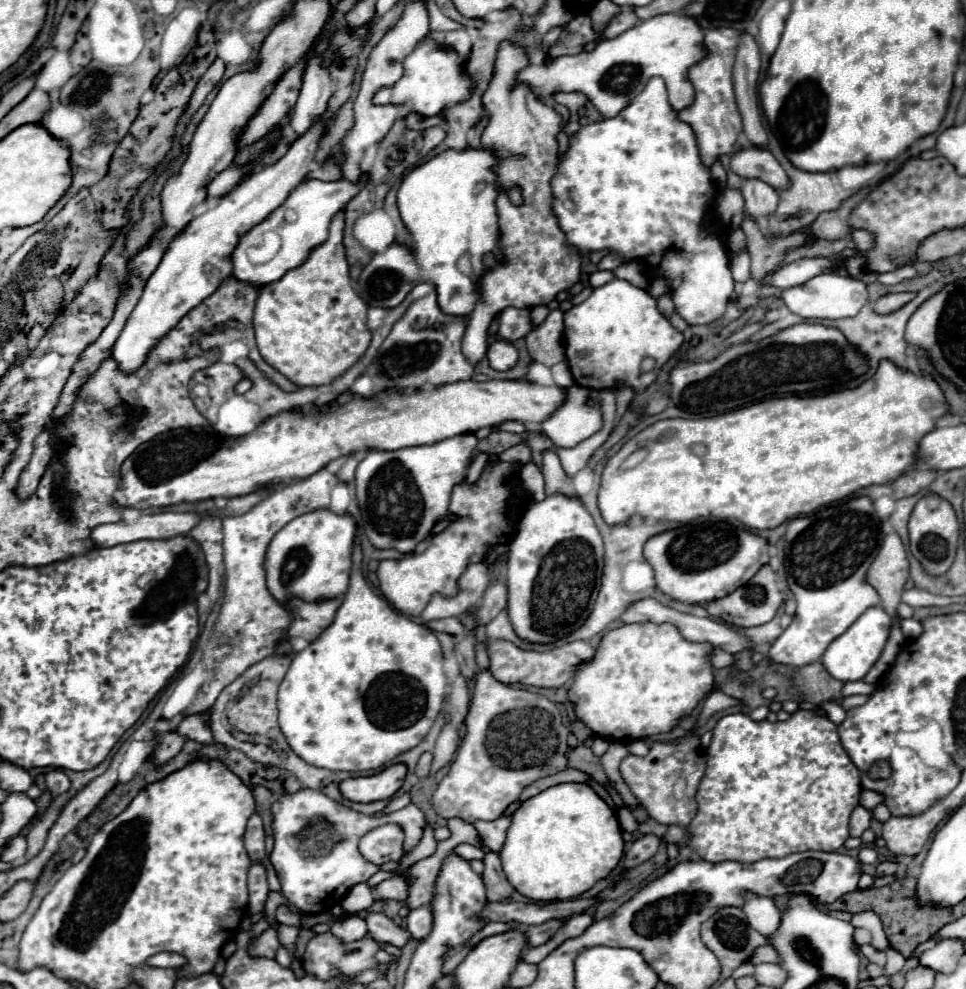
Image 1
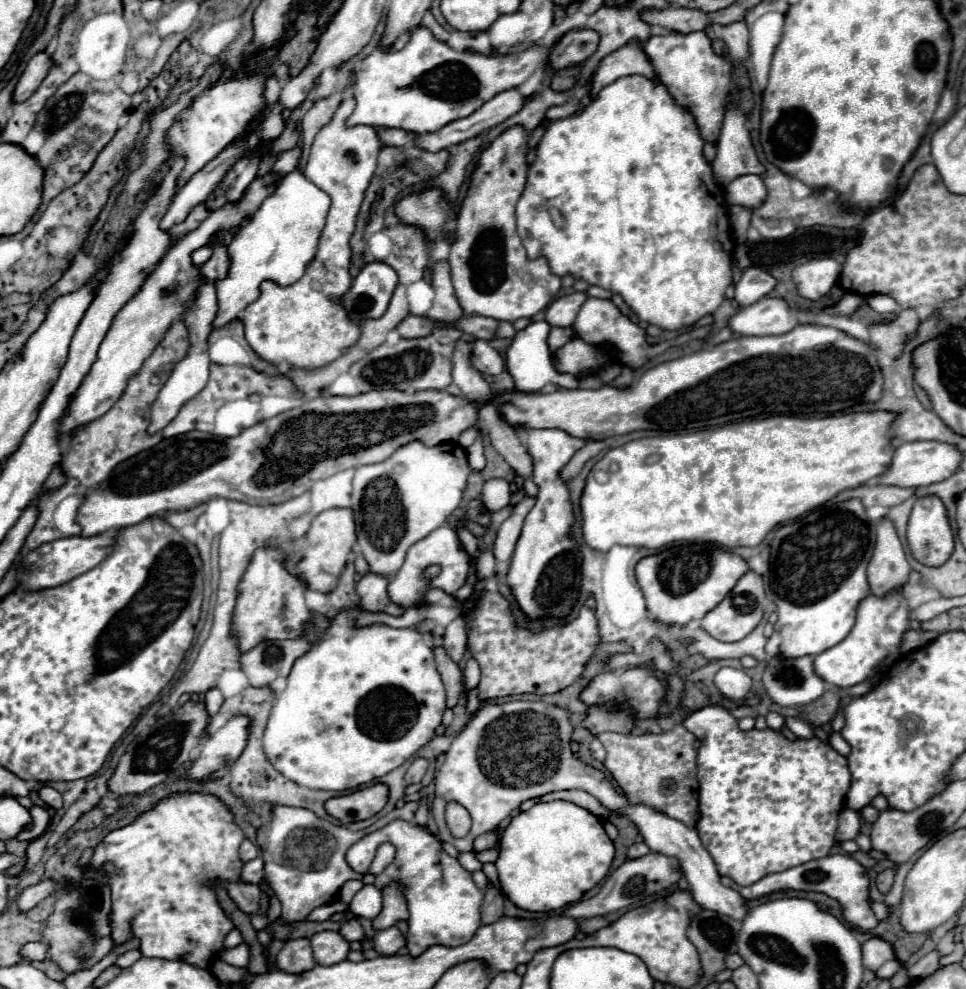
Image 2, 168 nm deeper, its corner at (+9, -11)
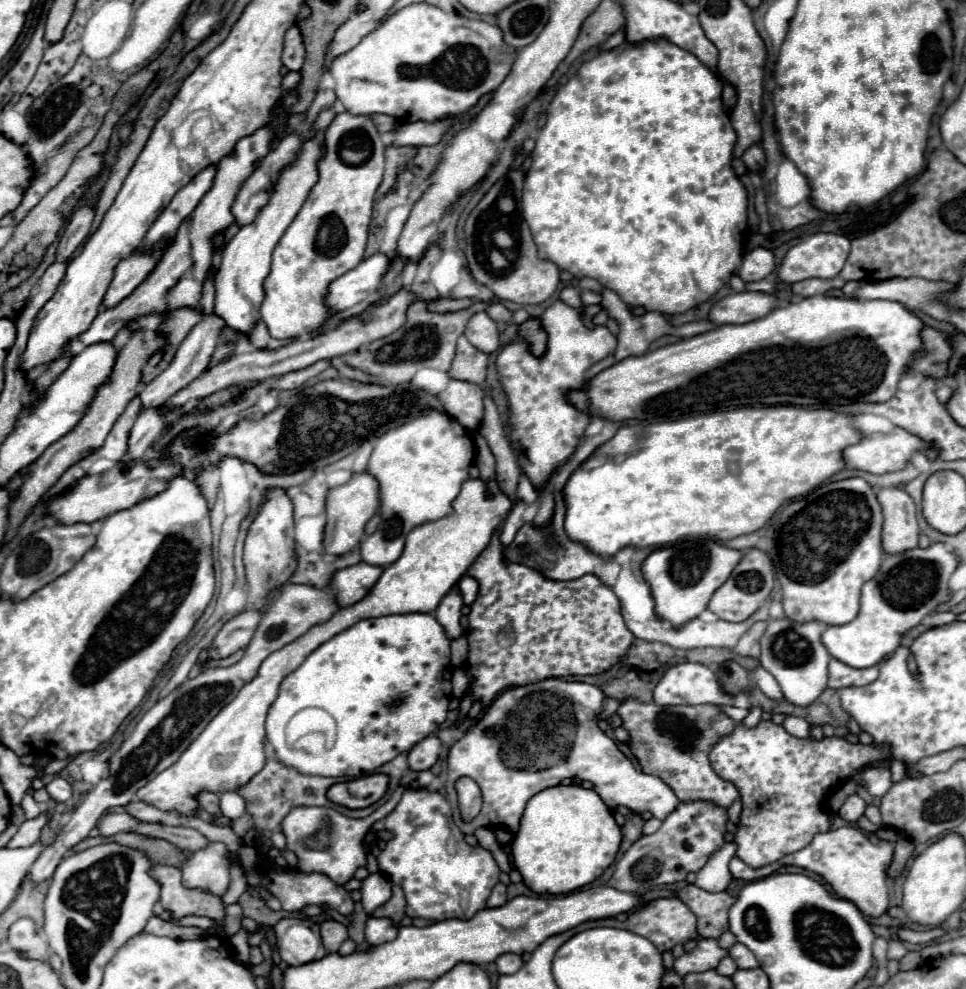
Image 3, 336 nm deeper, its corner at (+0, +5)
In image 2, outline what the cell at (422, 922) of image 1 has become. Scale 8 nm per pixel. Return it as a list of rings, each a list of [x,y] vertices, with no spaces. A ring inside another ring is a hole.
[[[397,926],[387,928],[387,930],[379,930],[373,940],[375,940],[375,950],[381,952],[381,954],[385,954],[385,956],[397,954],[407,944],[405,934]]]

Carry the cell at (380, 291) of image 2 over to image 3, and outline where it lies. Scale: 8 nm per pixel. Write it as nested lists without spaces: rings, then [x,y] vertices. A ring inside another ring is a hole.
[[[374,254],[362,260],[356,268],[348,270],[344,276],[332,280],[324,298],[330,314],[352,308],[358,302],[366,300],[370,294],[374,294],[380,288],[388,268],[390,258],[384,254]]]

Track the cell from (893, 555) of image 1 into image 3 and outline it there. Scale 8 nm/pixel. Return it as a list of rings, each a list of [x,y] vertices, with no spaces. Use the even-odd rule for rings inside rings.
[[[890,486],[878,490],[878,500],[884,512],[882,546],[884,552],[904,552],[918,546],[916,504],[908,492]]]

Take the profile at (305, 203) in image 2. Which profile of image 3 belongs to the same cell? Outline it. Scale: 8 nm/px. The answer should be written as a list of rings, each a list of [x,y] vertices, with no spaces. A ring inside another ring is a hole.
[[[214,314],[210,316],[204,316],[196,328],[192,328],[192,332],[182,340],[180,348],[176,350],[172,362],[168,364],[166,370],[162,370],[152,382],[148,382],[146,386],[140,386],[138,390],[138,398],[142,402],[142,410],[146,408],[158,408],[162,406],[170,396],[174,396],[178,390],[182,390],[184,386],[188,386],[192,380],[196,380],[210,364],[210,358],[212,358],[212,352],[214,348],[220,344],[220,330],[224,328],[224,324],[220,324],[220,320],[216,320]]]

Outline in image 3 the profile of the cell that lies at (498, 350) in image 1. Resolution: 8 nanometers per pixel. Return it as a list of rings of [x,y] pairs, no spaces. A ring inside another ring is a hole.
[[[476,312],[464,330],[464,336],[480,350],[480,352],[496,352],[500,348],[498,340],[498,328],[496,322],[486,312]]]

